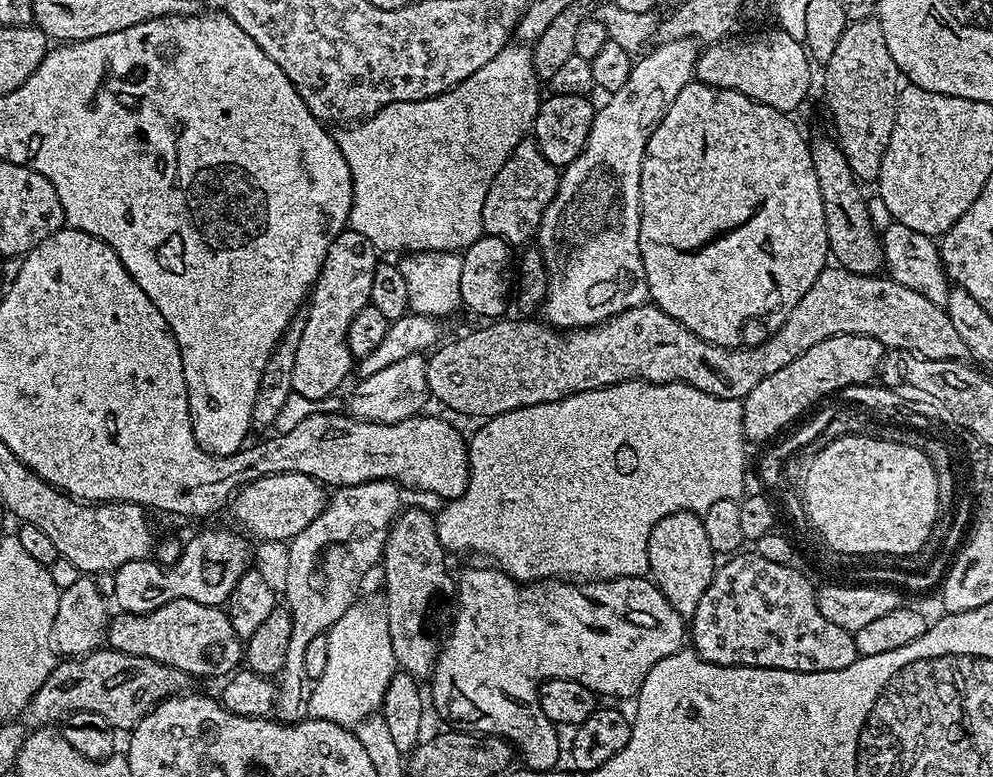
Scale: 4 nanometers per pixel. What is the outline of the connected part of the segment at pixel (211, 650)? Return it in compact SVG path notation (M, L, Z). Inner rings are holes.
M178 598L153 612L121 611L116 615L111 617L106 633L107 643L112 643L109 644L111 651L154 658L156 662L182 670L189 678L224 678L241 667L244 644L223 607Z

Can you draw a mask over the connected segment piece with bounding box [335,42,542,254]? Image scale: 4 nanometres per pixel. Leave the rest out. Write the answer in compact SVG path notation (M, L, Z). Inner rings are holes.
M520 42L509 43L482 70L474 70L470 78L466 78L461 84L455 84L450 90L446 90L437 96L431 96L425 100L411 100L410 102L394 102L382 110L378 110L369 116L367 120L361 120L354 124L341 127L335 133L336 145L342 152L342 158L346 160L346 166L350 168L352 179L352 205L348 215L348 228L351 231L362 234L381 253L400 252L454 252L460 254L464 249L471 246L480 236L485 235L482 226L482 206L486 202L486 194L490 190L490 182L502 170L502 166L510 158L510 154L519 146L520 141L529 135L532 123L536 121L536 115L540 109L542 99L542 84L534 70L531 47Z

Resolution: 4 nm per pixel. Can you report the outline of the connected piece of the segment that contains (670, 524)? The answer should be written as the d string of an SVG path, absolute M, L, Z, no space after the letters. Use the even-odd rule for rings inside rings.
M678 511L662 518L651 530L647 558L652 582L680 616L690 618L716 569L716 553L707 541L703 519L688 511Z

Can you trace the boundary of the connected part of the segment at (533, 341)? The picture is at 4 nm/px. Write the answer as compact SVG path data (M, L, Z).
M826 266L822 274L818 274L814 286L810 286L810 290L802 294L798 306L794 306L783 324L773 331L776 333L769 340L762 341L757 348L737 346L726 349L706 342L651 302L611 316L593 327L573 328L568 331L553 328L539 319L532 320L536 318L508 319L493 319L484 324L485 328L476 328L449 344L441 343L427 357L426 378L433 401L437 400L450 411L461 412L464 416L491 418L520 407L538 406L539 403L554 402L583 391L598 390L628 380L643 380L654 384L684 383L718 398L743 401L750 390L754 390L754 386L762 382L762 378L770 378L770 374L782 370L782 366L790 366L790 362L806 354L810 346L842 334L878 338L885 349L915 352L918 356L925 356L927 360L964 362L970 356L966 342L962 342L958 330L954 330L954 322L950 322L947 307L936 305L917 291L907 289L891 278L880 274L859 276L839 266Z

